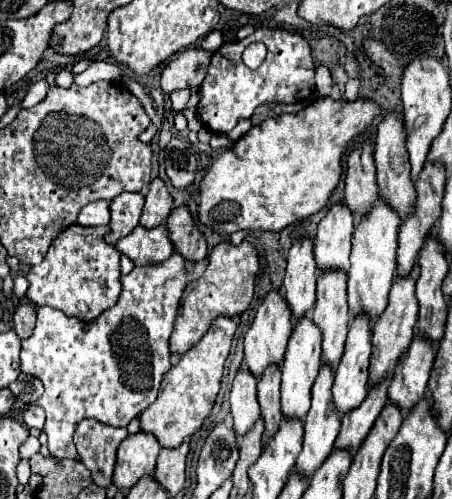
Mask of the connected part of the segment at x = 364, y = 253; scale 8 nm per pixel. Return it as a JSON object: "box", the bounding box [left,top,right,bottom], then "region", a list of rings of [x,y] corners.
{"box":[348,199,400,321],"region":[[[378,199],[376,207],[358,223],[352,235],[352,255],[350,255],[352,267],[348,271],[350,317],[368,315],[372,321],[376,321],[382,315],[382,309],[386,309],[390,287],[396,275],[398,229],[400,229],[400,217],[382,199]]]}

